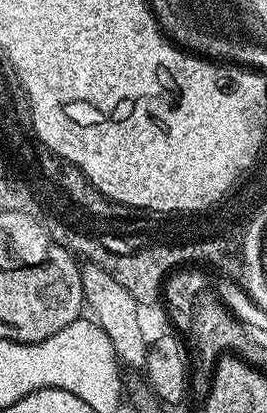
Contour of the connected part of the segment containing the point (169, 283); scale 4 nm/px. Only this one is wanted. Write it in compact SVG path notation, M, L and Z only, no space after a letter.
M175 272L166 277L164 284L164 303L166 299L166 311L174 322L173 330L181 335L190 349L192 360L192 374L190 386L193 394L205 397L210 392L210 379L214 376L214 366L222 358L224 353L230 353L234 348L234 324L235 314L227 316L218 303L212 299L204 289L196 294L186 293L192 287L192 280L183 272Z

